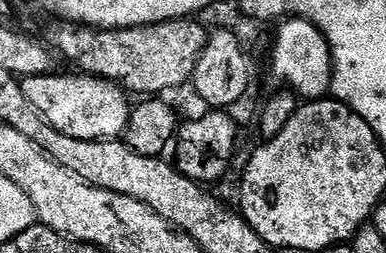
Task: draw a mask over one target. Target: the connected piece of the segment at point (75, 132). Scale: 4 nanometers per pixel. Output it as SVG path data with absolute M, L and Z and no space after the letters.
M49 72L23 79L22 93L26 100L30 100L30 108L34 108L34 112L38 112L38 116L42 116L42 120L46 120L50 128L62 132L62 136L74 136L74 140L95 142L123 139L132 116L129 95L124 87L117 86L115 82L107 82L105 78L93 78L79 72L73 75L58 76L56 72Z

